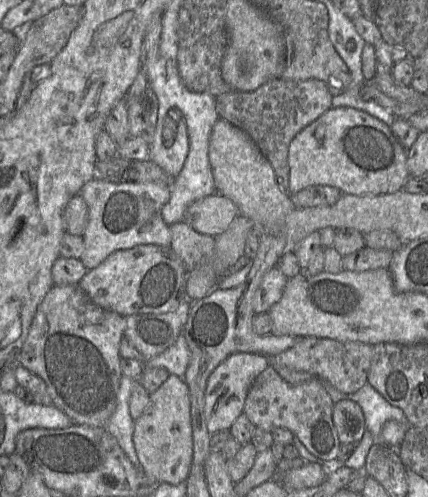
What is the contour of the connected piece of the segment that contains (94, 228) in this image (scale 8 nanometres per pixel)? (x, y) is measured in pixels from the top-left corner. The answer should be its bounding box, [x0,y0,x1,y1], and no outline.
[80,177,171,270]

